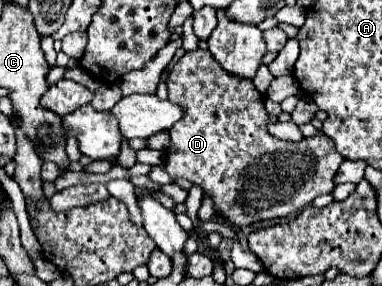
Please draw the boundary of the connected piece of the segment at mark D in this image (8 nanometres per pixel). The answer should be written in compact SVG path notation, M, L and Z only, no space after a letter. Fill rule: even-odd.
M198 49L194 53L186 53L168 73L166 87L168 99L172 103L180 103L186 111L186 117L180 119L180 123L176 123L176 127L170 131L172 147L166 151L164 169L172 179L184 177L194 185L200 185L204 193L212 195L216 213L222 213L228 223L246 227L256 221L282 219L308 207L318 195L332 193L334 175L344 161L332 139L322 131L314 137L304 137L300 143L272 139L266 131L268 113L264 109L262 95L246 79L232 79L232 75L224 75L208 51Z

